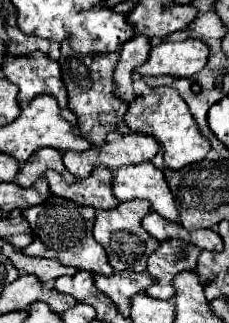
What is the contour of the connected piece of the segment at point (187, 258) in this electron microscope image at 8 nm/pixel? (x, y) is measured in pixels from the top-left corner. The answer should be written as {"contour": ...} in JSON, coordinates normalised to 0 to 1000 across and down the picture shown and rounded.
{"contour":[[[786,740],[707,746],[690,777],[646,802],[646,845],[681,864],[638,907],[672,926],[751,926],[760,920],[760,851],[795,839],[838,839],[856,827],[856,802],[873,771],[838,752],[803,752]]]}

